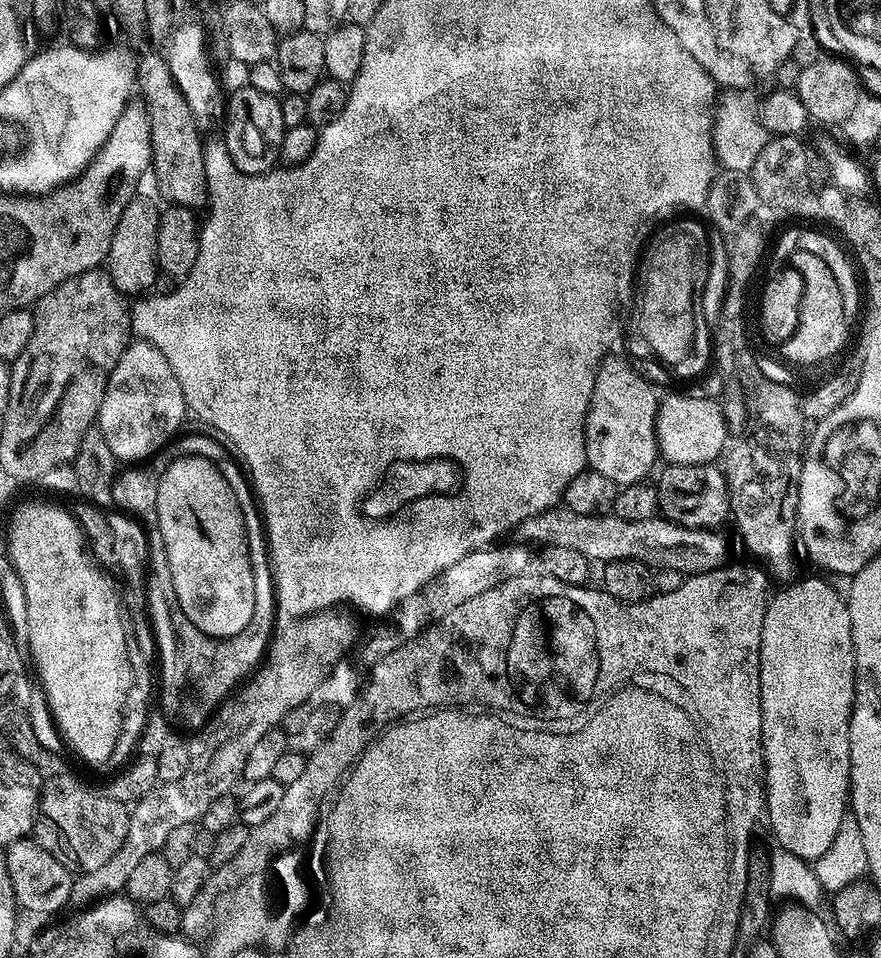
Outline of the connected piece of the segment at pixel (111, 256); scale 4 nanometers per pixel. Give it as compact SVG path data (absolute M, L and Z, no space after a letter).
M134 198L128 203L126 210L122 210L122 218L118 218L106 261L106 271L112 277L114 286L128 298L151 293L155 289L152 287L156 284L156 276L158 277L156 247L161 209L155 208L148 200L140 199Z

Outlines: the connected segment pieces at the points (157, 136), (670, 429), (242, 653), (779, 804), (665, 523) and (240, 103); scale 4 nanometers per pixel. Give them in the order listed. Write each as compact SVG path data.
M154 46L151 48L139 48L136 52L138 64L134 74L138 76L138 88L142 94L141 105L147 110L147 118L150 122L151 150L152 150L152 178L155 178L159 190L169 199L168 202L193 210L203 207L207 203L208 187L205 184L205 160L204 143L202 144L198 134L198 128L192 116L191 103L180 92L180 88L174 82L170 74L169 64L165 62L163 53Z
M687 394L668 396L659 401L656 409L656 447L661 457L665 456L668 464L701 464L703 460L713 463L721 459L730 433L724 420L721 401L710 398L690 398Z
M250 618L250 626L246 626L246 630L242 630L242 634L236 634L228 640L215 640L213 636L207 636L203 632L196 636L196 634L192 634L194 630L188 628L186 634L190 636L190 642L180 642L178 636L174 636L176 630L172 630L172 628L151 630L156 639L158 676L161 681L164 679L164 697L161 698L160 704L164 707L165 714L184 732L192 732L195 728L202 727L207 722L208 715L216 707L219 709L229 699L227 696L232 691L233 695L264 663L264 657L268 655L268 645L272 643L277 628L278 620L268 620L268 624L260 624L260 620Z
M802 580L784 588L773 595L768 602L768 609L762 622L762 642L760 643L760 705L762 706L762 750L764 751L764 802L766 821L772 827L772 836L777 845L785 848L798 858L815 862L830 850L830 842L842 826L842 818L850 812L850 718L856 701L856 659L854 658L854 638L850 626L850 610L847 599L836 593L832 584L824 580Z
M563 506L548 508L542 514L531 516L514 530L515 539L529 546L536 545L534 542L549 544L552 548L569 548L588 560L637 560L653 570L669 568L685 574L709 572L724 567L729 556L720 534L719 531L706 528L684 528L663 518L646 522L626 522L626 518L611 514L574 514L574 510Z
M247 86L236 88L229 94L222 144L228 150L230 163L238 170L251 176L260 176L263 172L270 172L277 167L285 131L282 106L277 97L262 94L262 90L254 90Z

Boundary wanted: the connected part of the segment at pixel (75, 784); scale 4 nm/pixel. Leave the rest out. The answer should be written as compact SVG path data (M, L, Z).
M64 775L49 776L43 781L34 839L72 873L93 872L106 866L120 849L125 829L124 810L118 801L108 798L103 791L91 792L74 777Z

